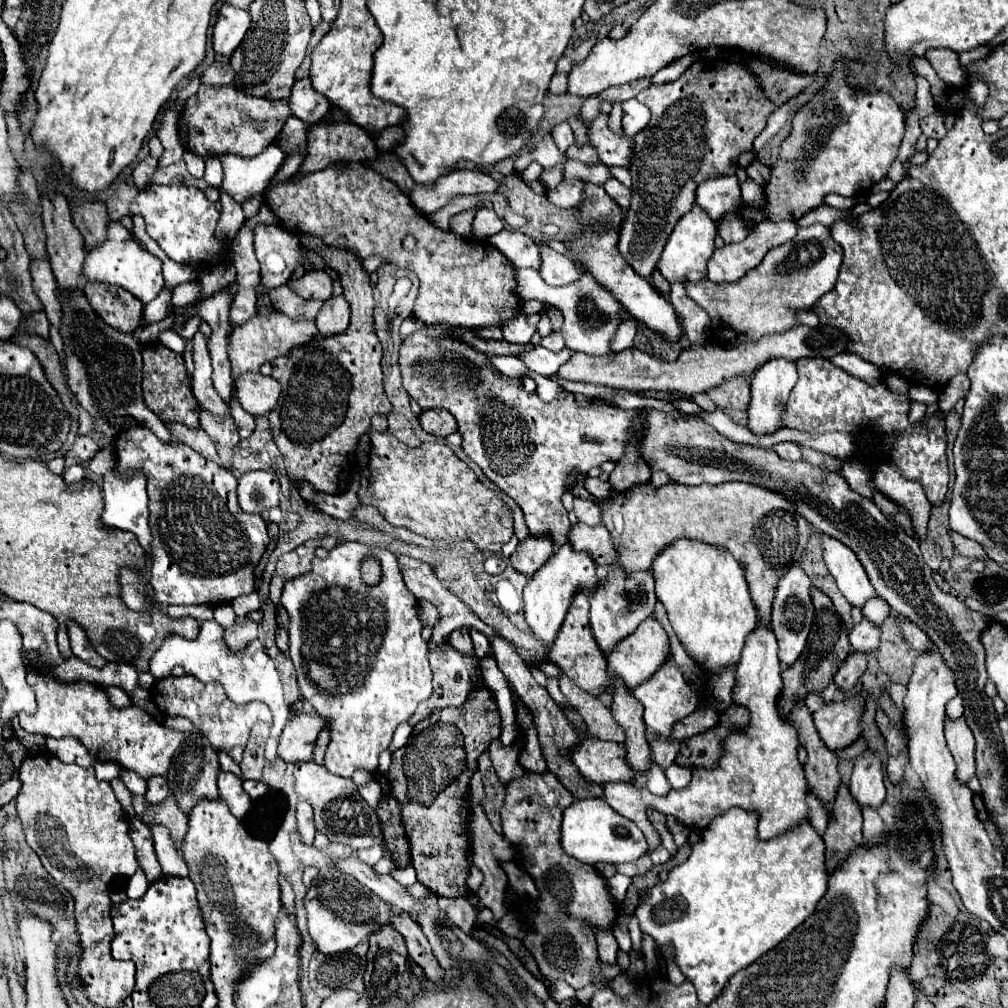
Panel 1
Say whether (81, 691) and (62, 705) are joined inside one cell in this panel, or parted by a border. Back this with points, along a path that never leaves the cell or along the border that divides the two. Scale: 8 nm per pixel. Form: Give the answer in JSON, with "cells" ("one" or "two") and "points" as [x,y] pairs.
{"cells":"one","points":[[70,701]]}

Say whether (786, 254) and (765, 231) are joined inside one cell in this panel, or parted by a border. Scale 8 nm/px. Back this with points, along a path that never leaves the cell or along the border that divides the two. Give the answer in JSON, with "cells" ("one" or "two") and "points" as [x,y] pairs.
{"cells":"two","points":[[707,279],[714,284],[736,283],[748,270],[760,264],[763,257],[772,248],[793,240],[799,228]]}

